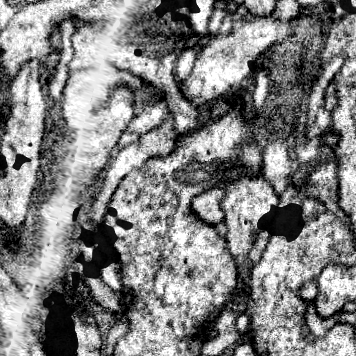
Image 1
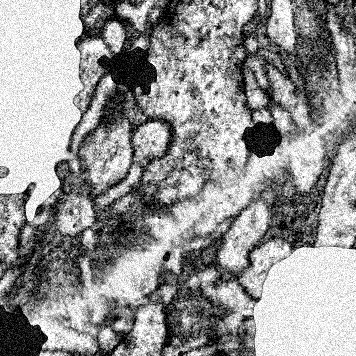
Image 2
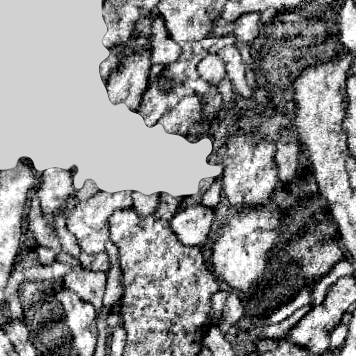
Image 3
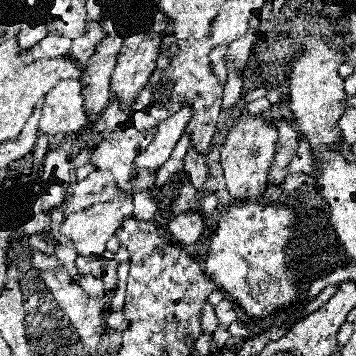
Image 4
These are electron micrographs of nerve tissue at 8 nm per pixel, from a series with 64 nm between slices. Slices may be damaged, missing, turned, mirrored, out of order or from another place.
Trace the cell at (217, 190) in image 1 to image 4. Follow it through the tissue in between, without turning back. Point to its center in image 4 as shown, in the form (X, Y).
(187, 228)

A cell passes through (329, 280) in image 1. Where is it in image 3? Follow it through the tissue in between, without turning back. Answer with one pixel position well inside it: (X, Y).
(314, 331)

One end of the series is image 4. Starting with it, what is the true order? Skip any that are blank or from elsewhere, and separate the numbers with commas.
4, 3, 2, 1

